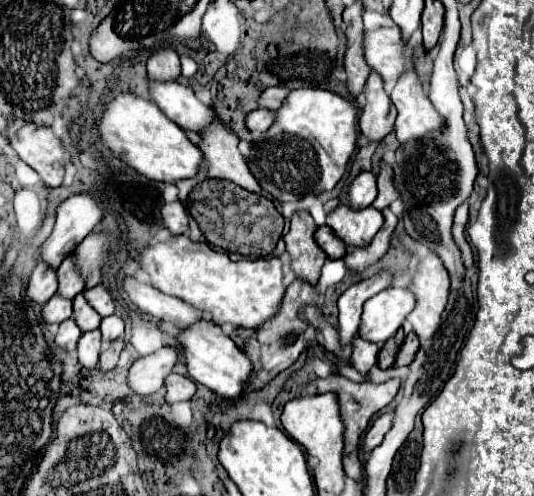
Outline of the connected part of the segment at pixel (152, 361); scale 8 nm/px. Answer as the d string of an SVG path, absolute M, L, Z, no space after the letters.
M163 347L147 357L139 357L129 369L129 385L137 395L151 395L159 391L165 377L173 371L179 361L177 347Z

